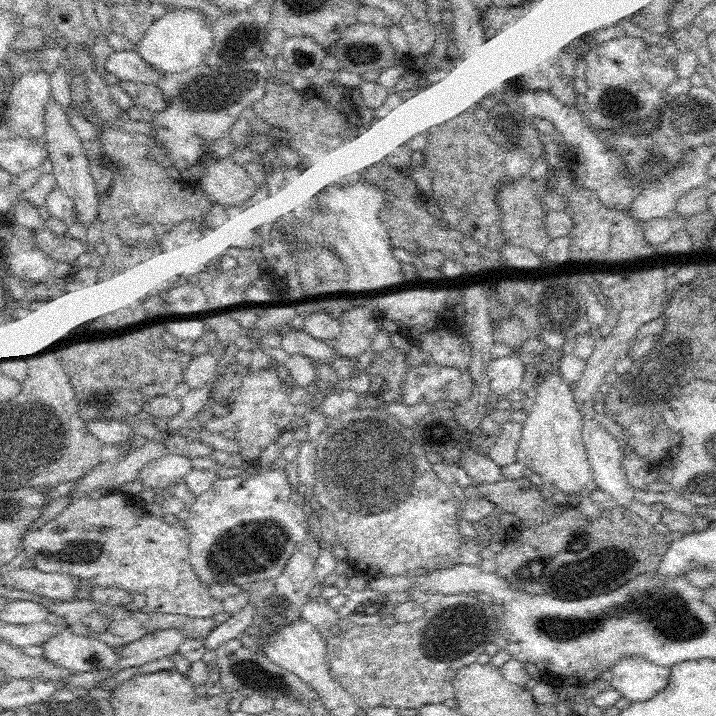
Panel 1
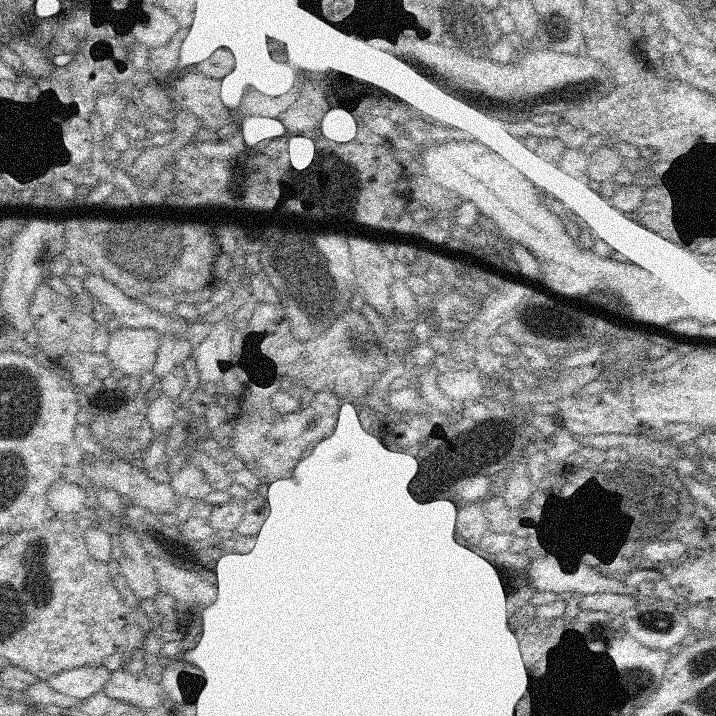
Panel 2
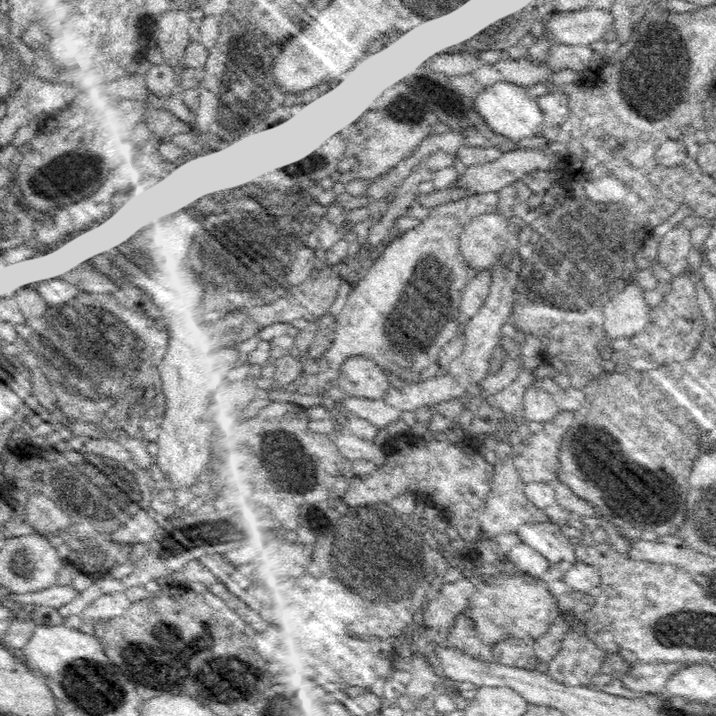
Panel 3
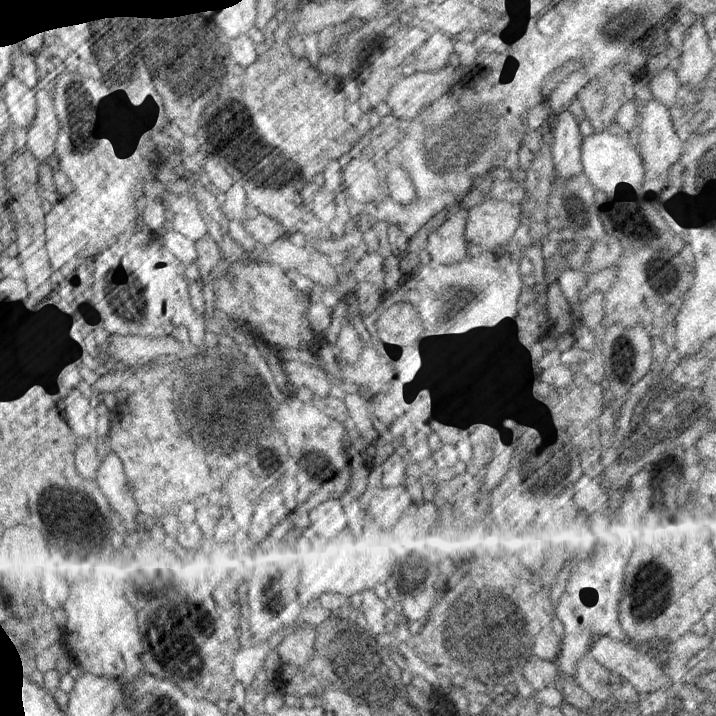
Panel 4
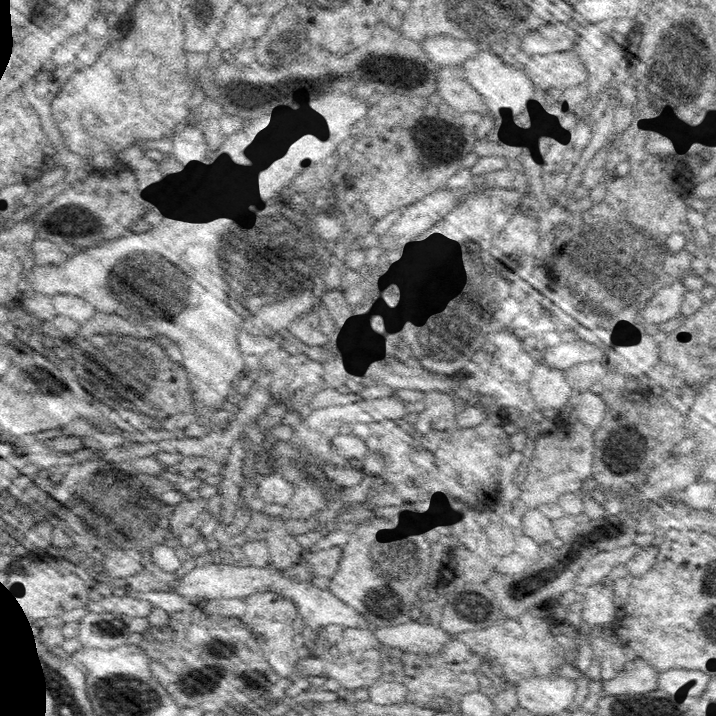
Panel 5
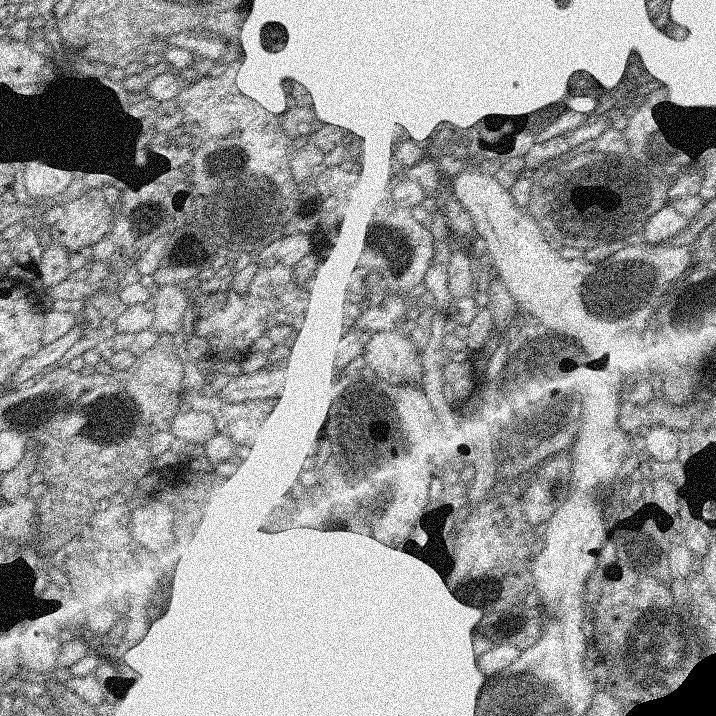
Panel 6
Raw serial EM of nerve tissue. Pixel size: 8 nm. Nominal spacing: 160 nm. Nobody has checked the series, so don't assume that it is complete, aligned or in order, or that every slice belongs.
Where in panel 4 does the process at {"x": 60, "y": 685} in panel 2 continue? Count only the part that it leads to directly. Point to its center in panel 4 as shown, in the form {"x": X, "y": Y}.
{"x": 19, "y": 101}

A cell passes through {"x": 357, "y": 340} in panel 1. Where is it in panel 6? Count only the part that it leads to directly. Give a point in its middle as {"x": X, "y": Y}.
{"x": 390, "y": 356}

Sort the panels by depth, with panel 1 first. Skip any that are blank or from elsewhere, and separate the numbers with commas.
1, 4, 3, 6, 5, 2

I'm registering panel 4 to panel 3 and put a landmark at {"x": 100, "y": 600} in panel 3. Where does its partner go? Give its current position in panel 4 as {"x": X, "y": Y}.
{"x": 239, "y": 684}

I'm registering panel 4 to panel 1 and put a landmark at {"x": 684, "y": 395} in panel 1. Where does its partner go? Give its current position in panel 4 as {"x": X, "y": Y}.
{"x": 362, "y": 697}

